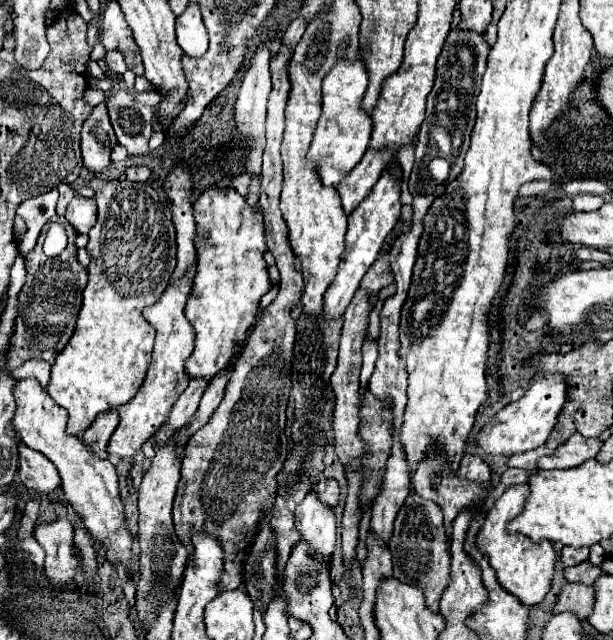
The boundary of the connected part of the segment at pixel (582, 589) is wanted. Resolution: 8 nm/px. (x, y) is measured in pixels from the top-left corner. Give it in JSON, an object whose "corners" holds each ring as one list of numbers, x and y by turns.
{"corners":[[564,584,562,592,558,596,556,606,552,608,552,614,560,612,572,612,584,620,588,612,592,612,594,606,594,588,586,584]]}

